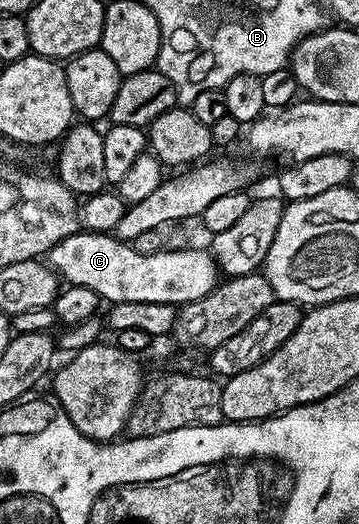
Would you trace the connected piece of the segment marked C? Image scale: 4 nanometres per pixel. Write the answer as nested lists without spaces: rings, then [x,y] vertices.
[[[79,230],[55,244],[48,253],[48,261],[66,279],[67,285],[92,290],[103,301],[110,300],[111,305],[136,302],[180,306],[200,300],[216,286],[204,271],[204,265],[212,260],[209,253],[190,248],[145,256],[134,252],[134,248],[133,243],[119,240],[114,234]]]

